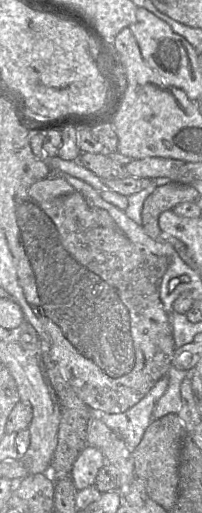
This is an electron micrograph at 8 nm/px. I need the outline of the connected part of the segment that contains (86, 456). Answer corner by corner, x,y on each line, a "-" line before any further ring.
86,445
73,463
70,479
77,491
94,485
99,470
106,465
105,458
96,447

